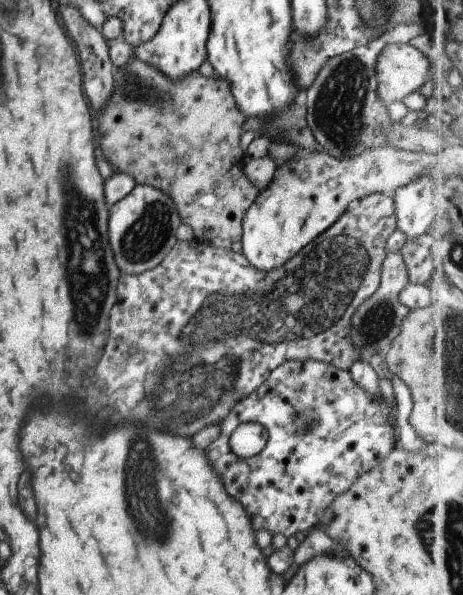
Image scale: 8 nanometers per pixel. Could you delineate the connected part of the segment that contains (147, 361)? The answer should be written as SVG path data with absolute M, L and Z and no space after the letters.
M377 192L350 205L329 229L302 247L301 251L287 263L269 271L259 271L255 266L252 266L246 260L243 252L237 253L231 248L204 246L196 241L193 243L190 240L177 240L165 259L162 259L162 262L152 270L142 274L121 273L117 284L116 302L110 311L109 337L111 339L107 341L107 345L103 349L103 359L95 367L95 375L91 377L91 383L85 387L87 389L87 395L85 395L87 411L95 411L95 415L103 415L103 419L107 419L109 423L121 423L123 419L125 421L139 421L149 427L163 427L163 431L175 431L175 435L191 437L193 433L201 431L206 425L221 423L237 402L255 391L267 379L271 371L286 361L315 360L334 365L342 370L349 370L362 355L360 349L355 347L352 342L350 319L358 307L368 300L379 287L382 263L386 256L386 241L397 229L397 220L392 196Z

